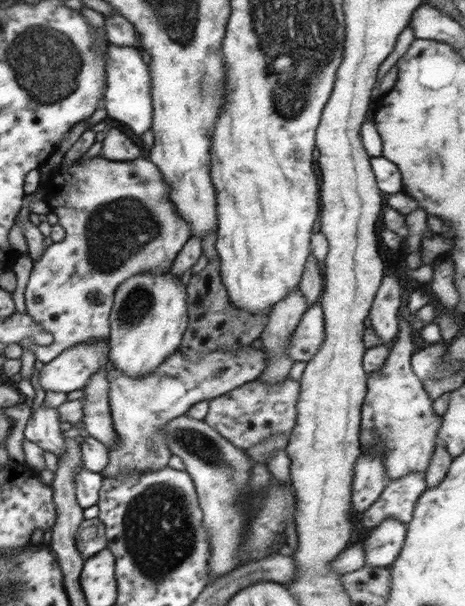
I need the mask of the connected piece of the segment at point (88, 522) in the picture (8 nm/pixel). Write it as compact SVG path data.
M100 518L84 519L75 535L76 548L86 561L107 548L105 525Z

